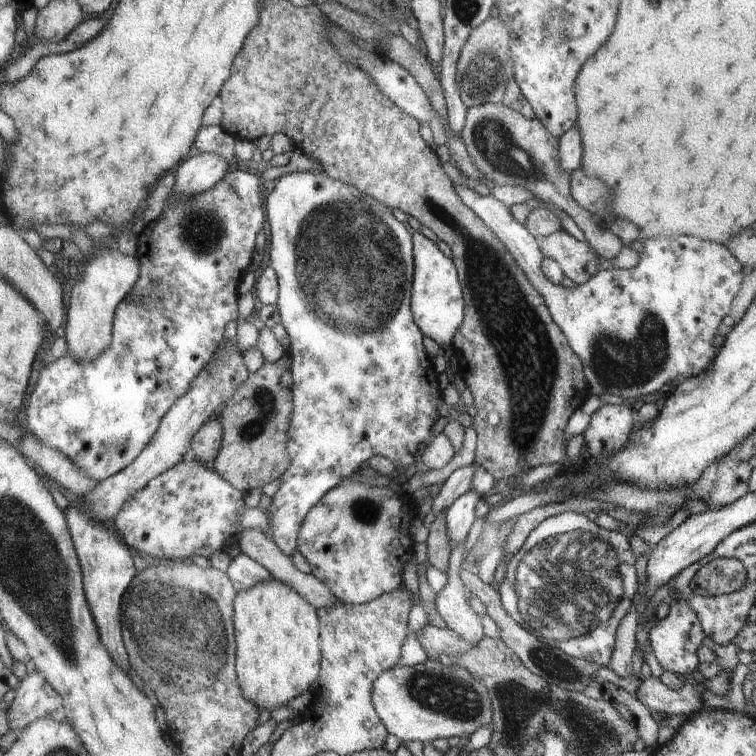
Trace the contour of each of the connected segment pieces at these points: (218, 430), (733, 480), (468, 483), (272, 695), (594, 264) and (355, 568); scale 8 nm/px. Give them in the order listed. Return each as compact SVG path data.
M219 418L209 420L201 432L197 434L197 438L193 440L193 456L203 462L203 464L213 464L219 456L219 452L223 450L223 438L225 438L225 428L223 422Z
M727 454L727 458L719 464L717 480L713 482L711 492L705 500L709 510L719 510L745 496L749 492L751 472L753 468L749 466L749 462L739 462L733 454Z
M475 462L473 466L465 466L465 468L459 468L457 472L453 472L453 476L441 488L441 494L433 500L435 516L439 516L443 510L451 508L461 496L465 496L467 492L473 490L473 476L475 476L477 468L479 468L479 464Z
M279 578L259 582L247 592L239 592L235 600L235 626L237 626L237 674L245 694L257 702L261 708L277 708L289 704L293 698L301 696L321 678L321 668L325 660L325 648L321 640L321 610L311 604L301 592Z
M553 232L549 236L537 238L541 254L545 258L555 260L563 274L571 278L577 286L585 284L593 274L599 272L599 258L595 258L593 250L587 242L579 242L573 236L563 232Z
M347 480L329 492L305 520L299 548L311 562L313 574L321 578L345 604L371 604L379 596L403 588L403 568L413 556L415 540L411 522L419 506L413 496L393 488L379 488Z

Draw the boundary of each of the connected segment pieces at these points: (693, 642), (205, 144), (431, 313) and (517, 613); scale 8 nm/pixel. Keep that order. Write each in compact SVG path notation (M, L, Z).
M669 600L669 604L671 604L671 608L669 608L669 614L665 616L665 620L651 622L649 642L651 642L651 648L665 672L691 674L693 670L697 670L697 664L699 664L697 648L701 646L705 632L701 630L701 622L697 620L697 616L693 614L693 610L689 608L689 604L685 600L677 600L677 602Z
M205 126L197 136L197 150L201 154L217 154L219 158L233 160L237 156L237 136L229 134L223 126Z
M415 232L415 260L417 260L417 274L415 274L415 294L413 294L413 310L417 316L417 324L439 344L453 346L457 332L465 324L467 316L467 300L465 300L465 286L461 282L461 272L453 258L447 258L441 248L431 242L421 232Z
M563 512L537 524L529 532L517 554L513 554L513 560L505 564L499 590L501 600L505 608L513 614L513 620L517 620L519 624L527 624L527 628L545 642L557 644L571 658L605 668L613 656L617 626L629 612L631 596L637 592L635 560L637 556L625 534L601 530L583 514Z

